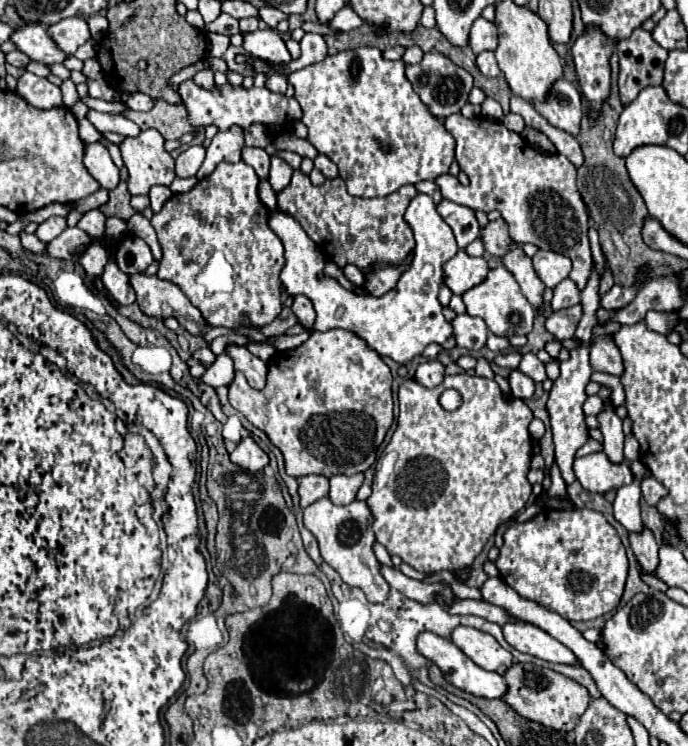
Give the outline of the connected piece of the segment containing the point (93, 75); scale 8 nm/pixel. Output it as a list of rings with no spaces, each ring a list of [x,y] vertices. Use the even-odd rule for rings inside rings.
[[[86,60],[84,62],[84,68],[82,68],[82,74],[88,78],[88,80],[96,80],[99,77],[99,73],[102,74],[102,69],[99,66],[97,60]]]

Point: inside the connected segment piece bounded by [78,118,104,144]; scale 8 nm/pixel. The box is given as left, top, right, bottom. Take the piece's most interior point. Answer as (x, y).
(88, 133)

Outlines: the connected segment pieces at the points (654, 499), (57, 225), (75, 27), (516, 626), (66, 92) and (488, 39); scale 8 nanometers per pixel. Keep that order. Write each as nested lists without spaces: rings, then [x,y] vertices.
[[[648,476],[642,480],[642,496],[650,506],[656,506],[664,494],[666,494],[666,488],[654,476]]]
[[[52,216],[52,218],[48,218],[48,220],[44,220],[44,222],[38,224],[36,236],[38,236],[38,240],[42,240],[42,242],[50,242],[50,240],[54,240],[64,228],[66,228],[66,220],[60,218],[60,216]]]
[[[64,18],[58,24],[48,26],[46,30],[48,30],[50,38],[54,40],[54,44],[66,54],[74,54],[78,50],[78,46],[82,46],[90,40],[88,24],[84,18]]]
[[[506,622],[502,626],[502,632],[506,642],[520,652],[548,662],[576,664],[574,654],[566,646],[562,646],[558,640],[554,640],[548,632],[540,630],[538,626],[532,626],[530,622]]]
[[[64,80],[62,82],[62,96],[64,96],[64,106],[72,108],[76,104],[76,100],[80,98],[76,92],[76,84],[72,80]]]
[[[478,18],[470,30],[472,52],[480,54],[484,50],[496,50],[496,46],[498,46],[498,32],[496,32],[494,22]]]

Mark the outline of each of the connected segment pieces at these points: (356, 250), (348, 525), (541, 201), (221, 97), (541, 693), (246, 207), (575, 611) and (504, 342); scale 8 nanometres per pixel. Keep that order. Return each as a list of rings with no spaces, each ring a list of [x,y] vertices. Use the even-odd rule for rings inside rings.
[[[294,170],[292,182],[280,194],[276,194],[276,198],[278,210],[296,218],[306,234],[326,252],[332,262],[336,262],[340,270],[354,264],[362,274],[370,274],[384,266],[398,266],[412,252],[414,236],[404,222],[404,212],[416,194],[416,188],[408,184],[384,198],[358,198],[346,192],[340,176],[328,178],[324,184],[314,186],[308,174]]]
[[[328,498],[314,502],[304,508],[304,526],[314,534],[320,546],[320,554],[326,564],[330,564],[348,586],[358,586],[364,590],[370,602],[382,602],[388,594],[388,582],[380,574],[380,562],[372,552],[374,532],[372,532],[372,514],[366,502],[354,500],[348,506],[334,506]]]
[[[452,114],[444,126],[456,140],[456,160],[468,174],[470,184],[462,186],[456,176],[442,174],[434,180],[442,196],[472,210],[498,210],[508,222],[514,242],[530,242],[540,250],[568,256],[572,260],[570,278],[578,290],[584,290],[592,274],[592,252],[588,242],[588,212],[582,196],[578,196],[574,164],[562,154],[536,152],[520,134],[486,118]]]
[[[186,80],[180,84],[178,88],[184,106],[188,108],[188,118],[192,122],[192,126],[208,126],[208,124],[216,124],[220,130],[228,130],[232,124],[238,124],[242,128],[260,122],[264,124],[272,134],[278,134],[282,130],[286,130],[284,126],[292,120],[300,120],[300,106],[294,98],[286,98],[284,94],[274,94],[266,88],[252,88],[252,90],[244,90],[244,88],[232,88],[230,84],[226,84],[222,90],[214,90],[208,92],[200,86],[196,86],[192,80]]]
[[[532,662],[512,664],[506,670],[504,680],[508,682],[508,694],[504,694],[502,700],[508,702],[508,706],[512,706],[522,718],[538,722],[552,730],[572,730],[590,702],[590,694],[582,684],[550,668],[536,666]]]
[[[242,160],[238,162],[238,164],[228,164],[228,162],[222,162],[222,164],[218,164],[216,168],[214,168],[214,172],[210,174],[210,176],[206,176],[204,180],[200,180],[190,192],[184,192],[184,194],[174,194],[166,204],[164,204],[164,208],[158,212],[158,214],[154,214],[154,218],[152,218],[152,226],[154,226],[154,230],[156,230],[156,234],[158,234],[158,242],[160,242],[160,246],[162,246],[162,260],[160,260],[160,270],[158,270],[158,276],[162,278],[162,280],[170,280],[170,282],[174,282],[174,284],[178,284],[180,288],[182,288],[182,292],[190,298],[190,302],[196,306],[196,308],[200,308],[200,312],[204,314],[204,318],[206,318],[206,322],[210,324],[210,326],[224,326],[224,328],[240,328],[240,326],[256,326],[256,328],[262,328],[262,326],[266,326],[266,324],[270,324],[278,314],[280,314],[280,310],[282,310],[282,300],[280,300],[280,278],[278,278],[278,274],[280,274],[280,270],[282,270],[282,266],[284,266],[284,248],[282,248],[282,242],[280,242],[280,238],[270,230],[270,226],[268,226],[268,208],[260,202],[260,198],[258,198],[258,176],[256,176],[256,172],[252,170],[252,166],[248,166],[248,164],[244,164]]]
[[[544,508],[532,520],[514,522],[506,530],[504,544],[496,560],[496,568],[500,570],[502,580],[508,586],[512,586],[520,596],[536,600],[572,622],[572,620],[598,618],[606,612],[612,612],[620,604],[628,574],[628,558],[616,530],[606,522],[606,518],[600,512],[588,508],[582,510]]]
[[[488,334],[488,342],[486,342],[486,346],[488,346],[492,352],[502,352],[502,350],[510,348],[508,338],[496,338],[496,334]]]

